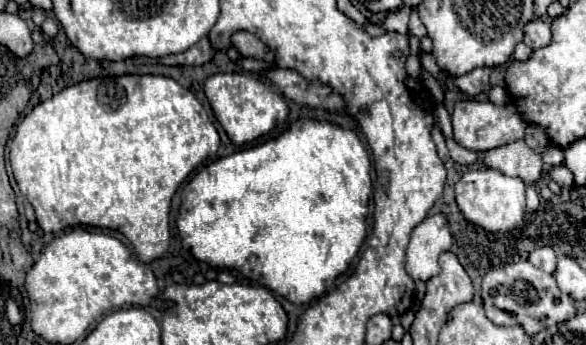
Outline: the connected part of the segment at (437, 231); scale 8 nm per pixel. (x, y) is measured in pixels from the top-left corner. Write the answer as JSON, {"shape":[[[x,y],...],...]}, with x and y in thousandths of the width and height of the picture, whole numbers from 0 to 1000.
{"shape":[[[758,617],[727,629],[706,658],[693,722],[693,786],[706,814],[730,814],[751,791],[747,739],[771,716],[771,670]]]}

